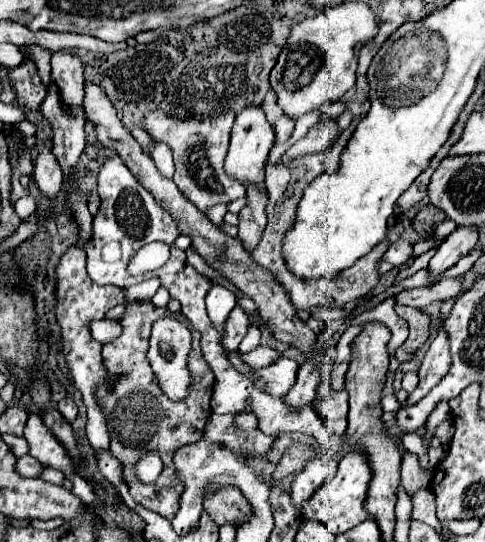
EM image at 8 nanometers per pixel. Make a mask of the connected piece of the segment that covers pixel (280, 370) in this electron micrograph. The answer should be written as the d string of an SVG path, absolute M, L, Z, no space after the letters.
M280 357L276 363L272 363L270 367L258 369L256 373L260 377L264 377L264 381L268 385L266 391L272 397L284 397L296 383L296 371L298 371L298 363L294 359Z

